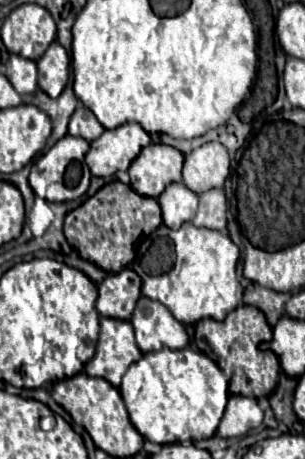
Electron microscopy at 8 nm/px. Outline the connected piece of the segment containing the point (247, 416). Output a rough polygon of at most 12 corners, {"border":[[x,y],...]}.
{"border":[[229,396],[217,434],[243,436],[263,422],[255,398]]}

